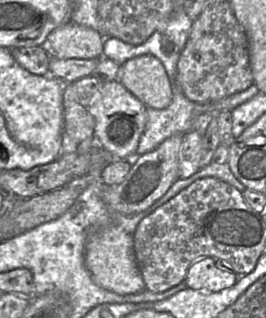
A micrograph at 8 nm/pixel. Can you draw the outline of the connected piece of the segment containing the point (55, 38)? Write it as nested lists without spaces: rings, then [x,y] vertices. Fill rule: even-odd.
[[[69,21],[55,28],[45,45],[60,59],[93,59],[103,56],[104,37],[89,27]]]

